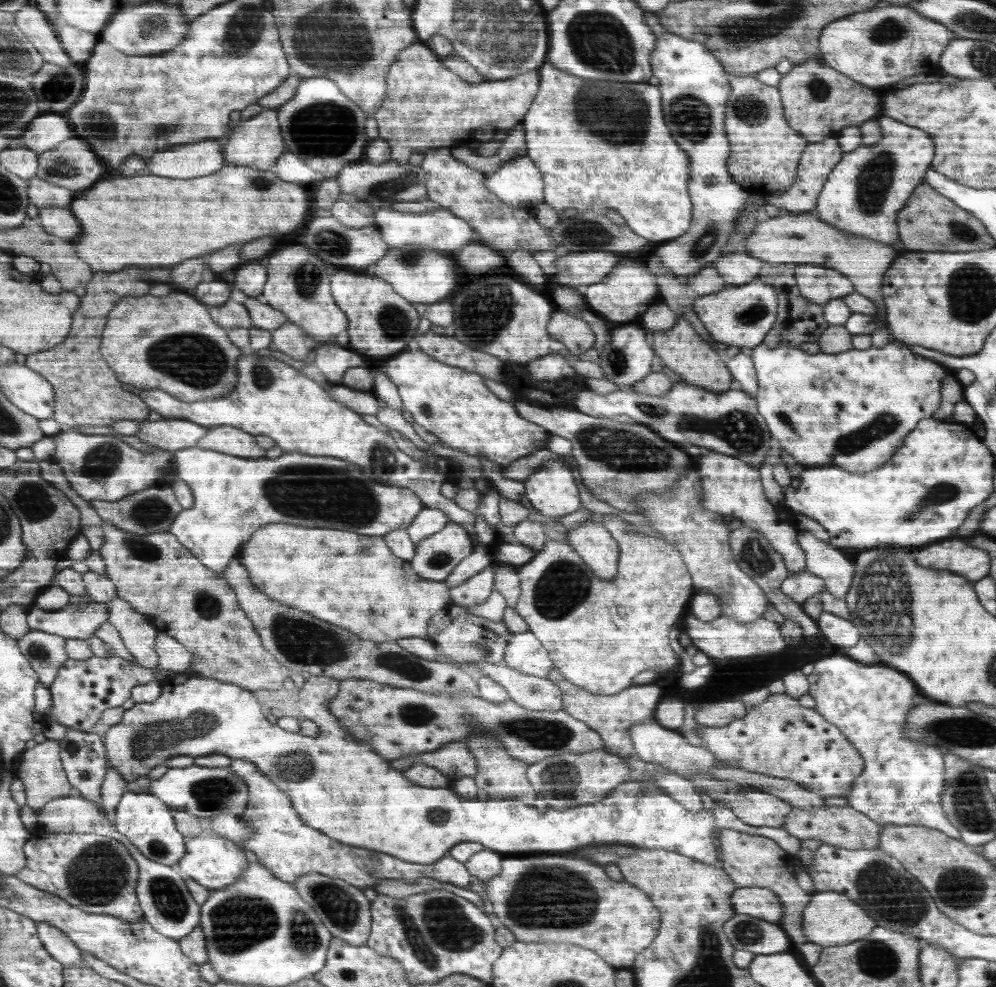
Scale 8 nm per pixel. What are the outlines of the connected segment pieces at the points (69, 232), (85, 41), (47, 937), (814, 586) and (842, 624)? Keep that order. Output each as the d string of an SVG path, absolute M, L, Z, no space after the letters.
M68 207L42 208L40 210L41 224L49 233L73 242L78 236L84 234L84 228L82 228L82 222L72 212Z
M68 26L66 30L60 32L60 38L64 42L64 48L66 52L70 54L70 58L84 66L90 62L90 58L94 56L94 50L100 42L100 36L94 34L94 32L84 32L80 28L74 28L74 26Z
M38 922L38 928L40 928L40 938L44 940L50 954L60 960L64 966L78 965L86 961L82 957L78 943L74 942L64 930L48 922Z
M807 568L800 572L790 572L782 581L781 590L796 604L804 604L808 598L816 596L825 590L824 581L814 573L810 574Z
M822 612L816 621L821 634L826 636L826 640L837 650L843 651L850 648L861 638L858 628L850 620L844 620L836 614Z

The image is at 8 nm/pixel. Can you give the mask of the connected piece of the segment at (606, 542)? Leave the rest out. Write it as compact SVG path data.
M587 520L577 528L567 531L569 546L582 557L598 578L612 580L618 573L621 550L617 540L600 523Z

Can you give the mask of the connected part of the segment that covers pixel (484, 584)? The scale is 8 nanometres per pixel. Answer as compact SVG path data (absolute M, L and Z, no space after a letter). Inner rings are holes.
M491 564L466 582L449 588L452 602L460 607L473 607L486 601L495 590L495 565Z

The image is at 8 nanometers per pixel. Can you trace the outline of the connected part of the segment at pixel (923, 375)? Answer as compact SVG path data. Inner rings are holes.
M762 342L761 345L751 349L750 353L759 382L755 397L757 411L761 413L762 418L769 425L770 433L780 442L781 448L792 455L796 461L806 464L808 467L816 467L822 464L824 466L838 466L842 470L854 472L854 474L864 474L880 469L883 464L886 464L896 454L896 451L902 446L906 435L914 430L914 427L916 427L920 420L934 416L934 413L941 407L942 381L946 380L946 375L953 373L952 370L943 366L941 363L934 362L930 358L929 353L921 352L916 354L910 348L902 348L902 346L893 343L882 346L882 348L872 346L868 350L853 348L845 353L838 354L824 354L822 352L808 354L808 352L800 350L798 347L778 346L778 348L770 348L770 346Z

